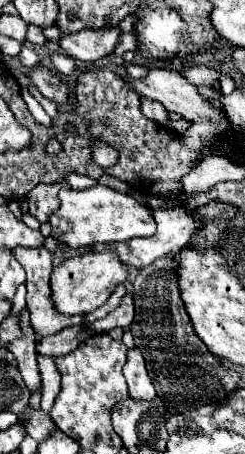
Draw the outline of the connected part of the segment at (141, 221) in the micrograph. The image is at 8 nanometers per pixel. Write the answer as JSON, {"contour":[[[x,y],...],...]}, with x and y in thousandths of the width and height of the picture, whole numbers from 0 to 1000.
{"contour":[[[388,407],[347,421],[249,416],[249,456],[208,474],[200,491],[216,500],[216,522],[273,535],[298,548],[388,540],[388,535],[478,535],[543,522],[600,522],[633,513],[633,482],[616,482],[616,460],[518,425],[486,425],[453,412]]]}

